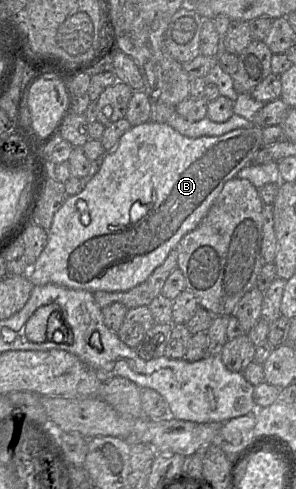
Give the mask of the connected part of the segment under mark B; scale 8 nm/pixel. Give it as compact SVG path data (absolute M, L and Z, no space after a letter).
M147 121L131 126L118 140L111 151L107 151L97 173L90 178L84 189L73 196L68 196L59 210L54 214L48 232L45 248L27 273L31 283L36 285L56 284L69 289L86 290L91 293L97 291L126 292L140 285L148 279L156 268L164 263L168 255L176 249L181 239L194 230L207 215L214 201L220 194L224 184L237 177L239 171L251 165L259 150L263 147L262 129L256 125L250 128L240 128L220 136L201 136L190 138L174 130L167 123Z

